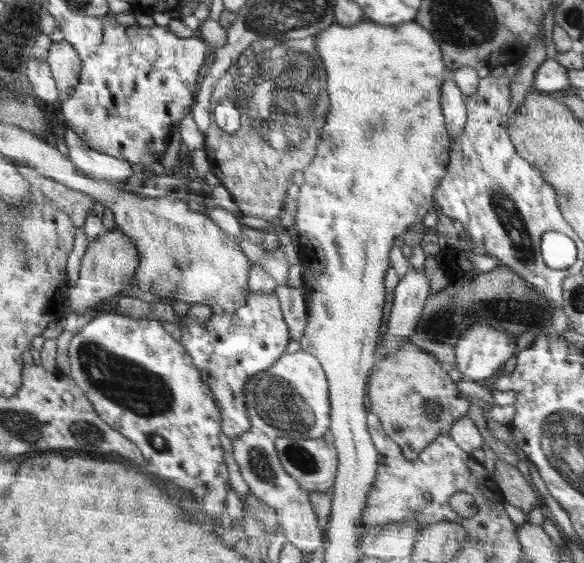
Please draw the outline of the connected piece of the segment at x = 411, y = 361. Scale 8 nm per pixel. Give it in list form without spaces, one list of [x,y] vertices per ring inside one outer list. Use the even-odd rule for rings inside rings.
[[[407,343],[385,360],[377,360],[369,378],[368,397],[369,407],[377,414],[384,431],[397,439],[400,447],[409,447],[417,453],[432,445],[441,434],[449,433],[457,417],[478,403],[477,398],[467,397],[457,389],[433,354]]]

